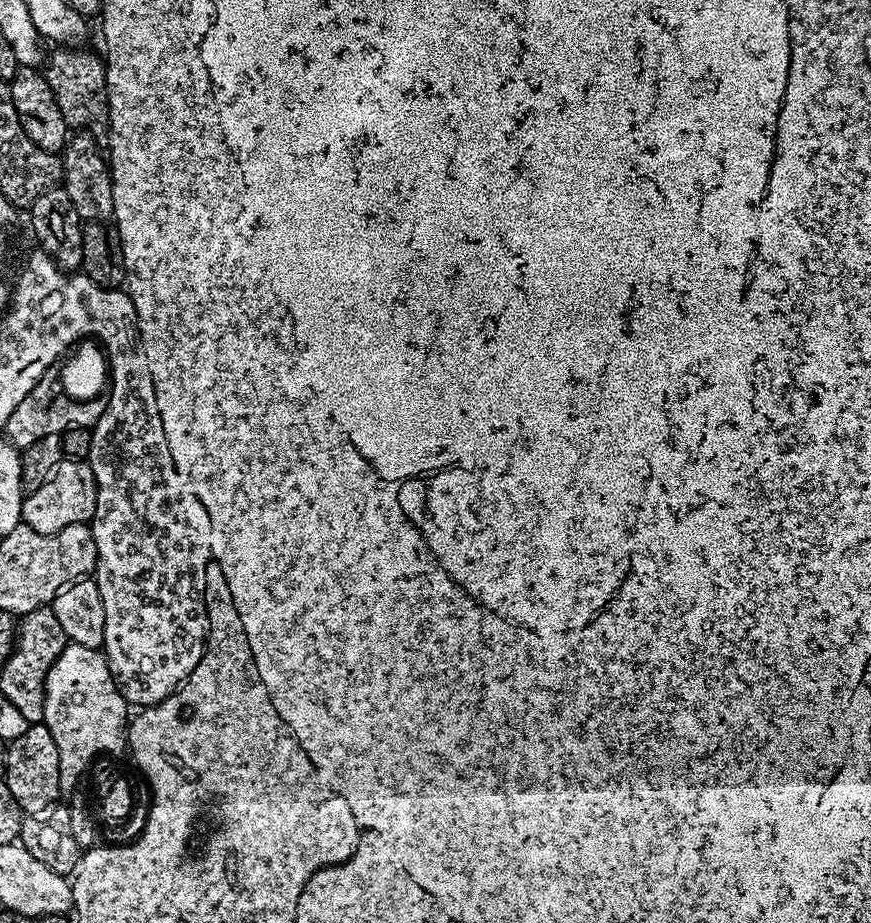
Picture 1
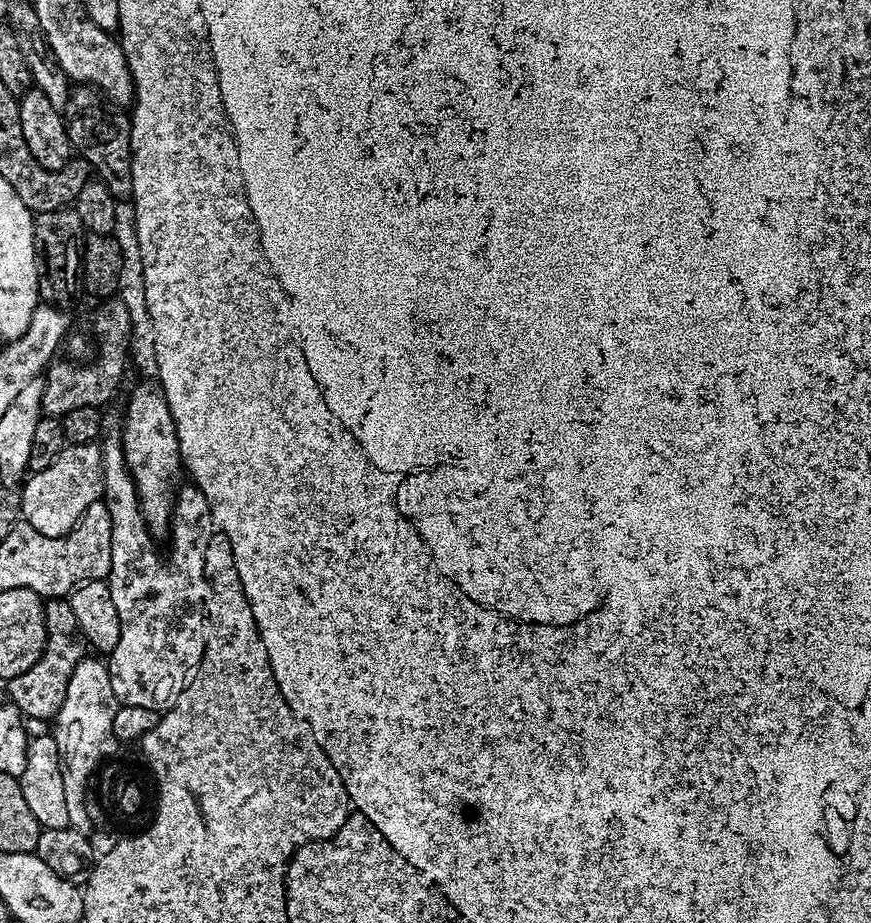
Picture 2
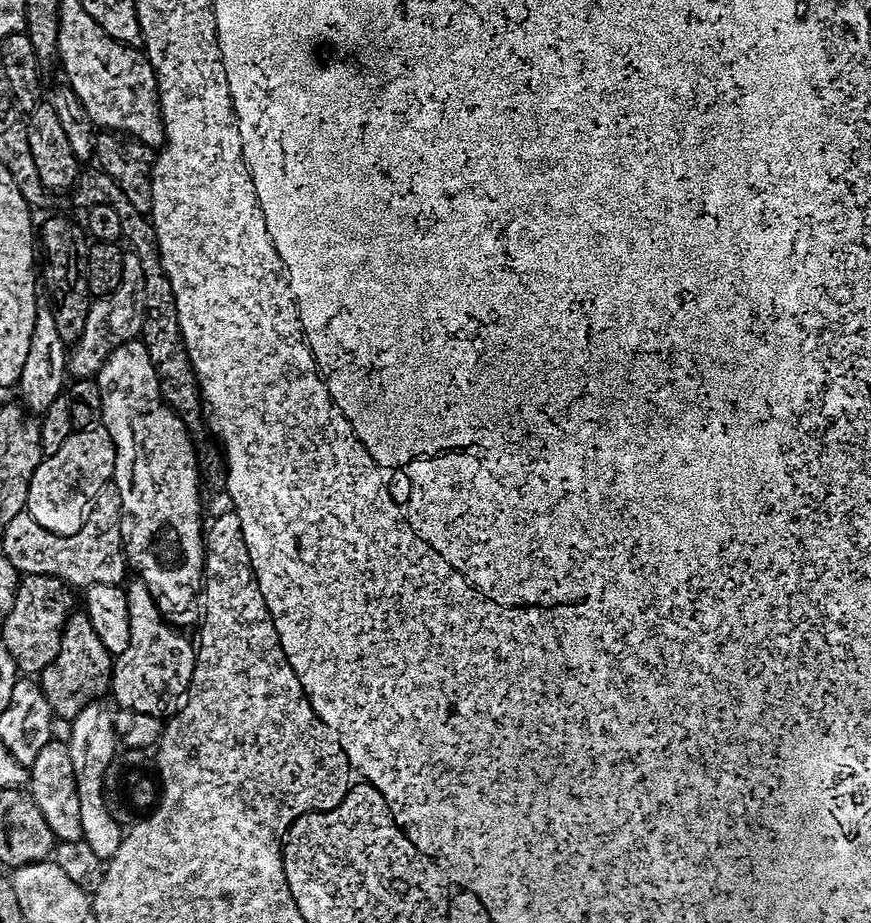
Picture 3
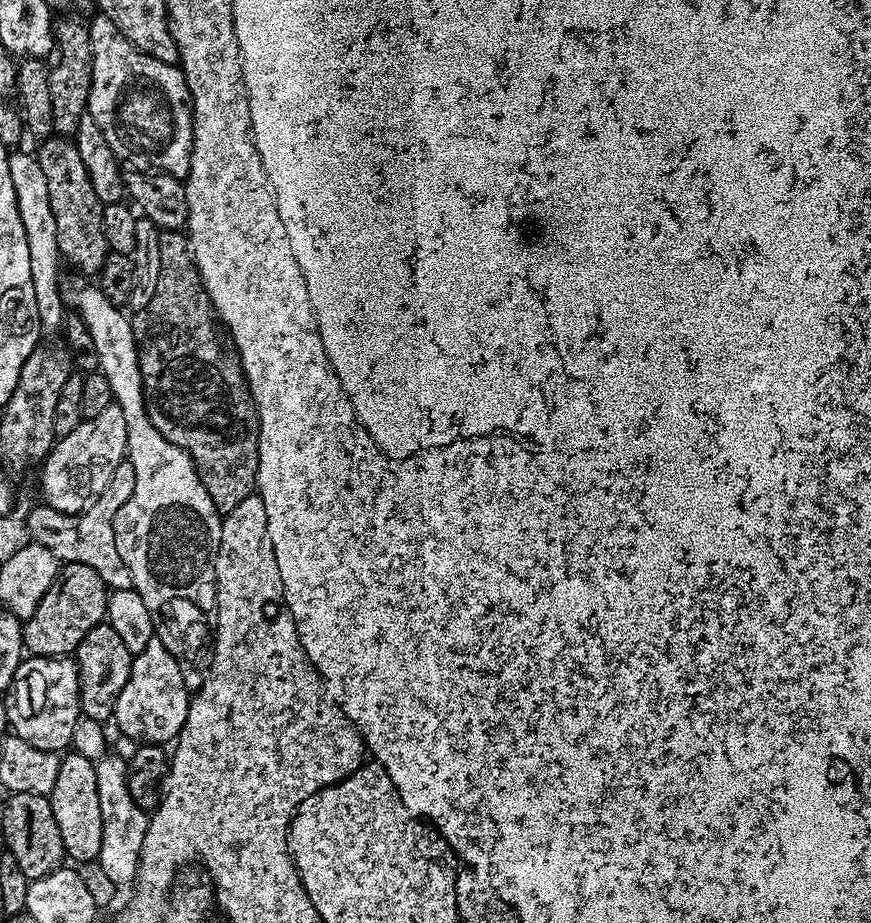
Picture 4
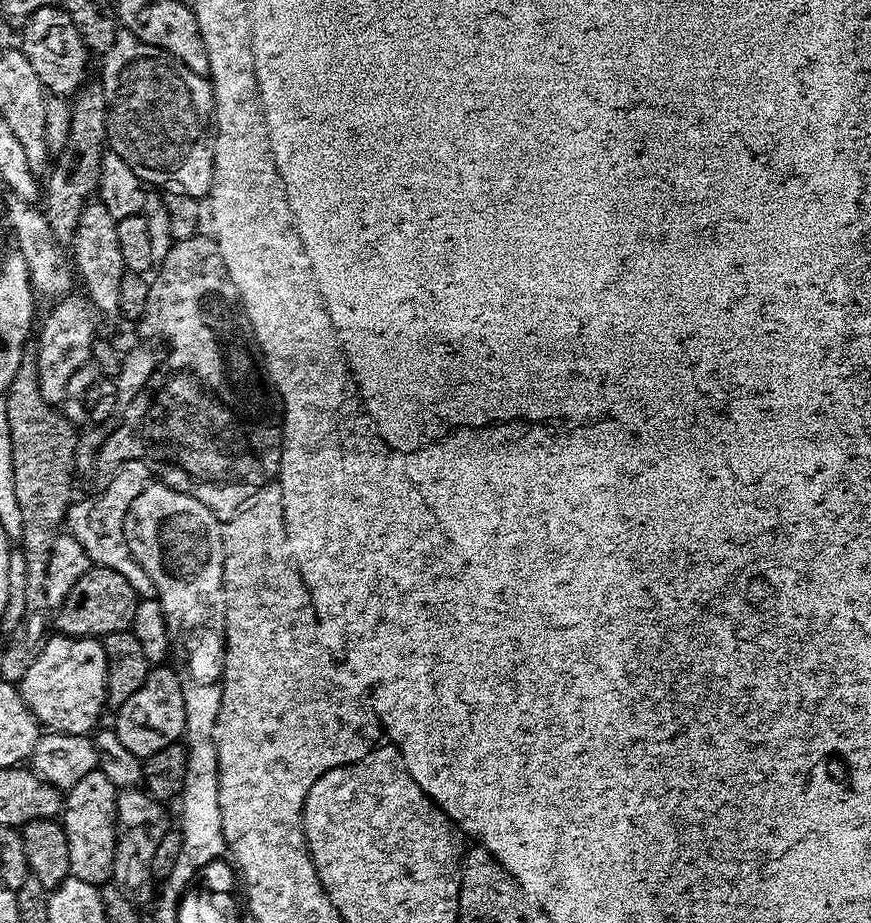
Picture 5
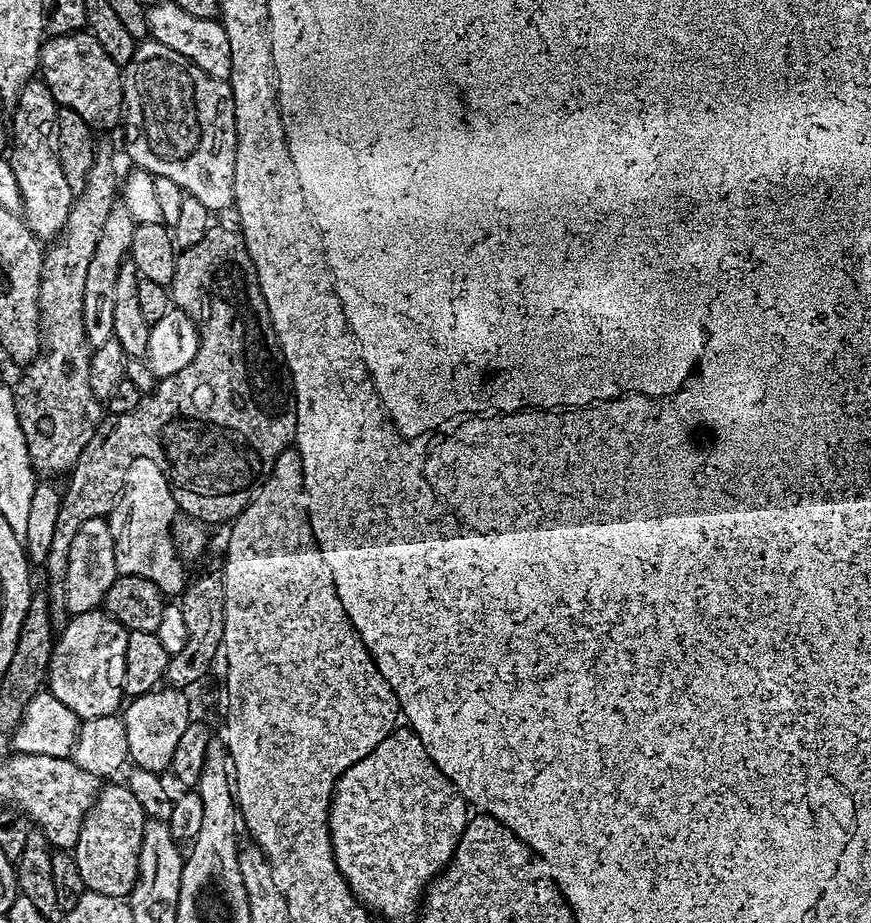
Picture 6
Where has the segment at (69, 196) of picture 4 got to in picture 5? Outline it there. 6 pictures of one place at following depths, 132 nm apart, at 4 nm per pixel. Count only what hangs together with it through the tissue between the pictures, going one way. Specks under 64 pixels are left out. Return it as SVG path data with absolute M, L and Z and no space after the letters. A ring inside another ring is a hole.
M89 202L85 204L78 218L76 234L70 241L70 247L72 247L70 256L74 261L75 275L79 279L80 276L84 279L84 288L88 291L87 299L91 307L104 316L117 315L120 312L120 287L126 271L122 262L122 250L118 246L116 222L102 203Z

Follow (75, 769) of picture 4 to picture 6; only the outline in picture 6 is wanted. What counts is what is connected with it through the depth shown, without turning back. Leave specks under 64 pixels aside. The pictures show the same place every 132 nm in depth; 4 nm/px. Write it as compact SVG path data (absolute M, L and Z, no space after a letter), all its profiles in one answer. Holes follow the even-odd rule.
M116 782L105 783L96 796L94 806L88 812L88 817L84 819L84 825L78 834L74 855L78 864L78 871L87 891L124 898L131 893L132 888L136 885L136 863L140 857L146 817L141 803L138 802L129 788L123 783L112 783Z

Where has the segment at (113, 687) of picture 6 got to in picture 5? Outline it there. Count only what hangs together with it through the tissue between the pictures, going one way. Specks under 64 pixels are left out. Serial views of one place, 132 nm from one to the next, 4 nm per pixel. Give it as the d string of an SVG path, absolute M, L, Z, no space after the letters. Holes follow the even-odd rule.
M49 635L42 654L26 670L18 687L26 706L45 729L89 735L100 724L100 711L105 711L108 698L108 659L103 643L90 636Z

